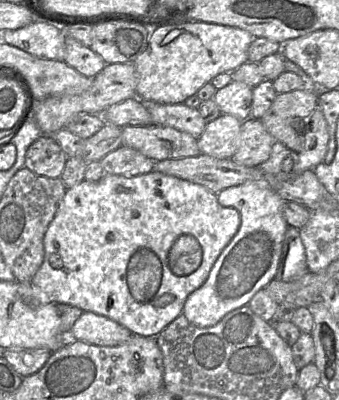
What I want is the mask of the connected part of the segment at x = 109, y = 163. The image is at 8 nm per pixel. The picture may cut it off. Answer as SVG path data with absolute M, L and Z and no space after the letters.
M123 145L112 150L100 160L104 175L122 175L125 177L151 172L154 162L139 151Z

